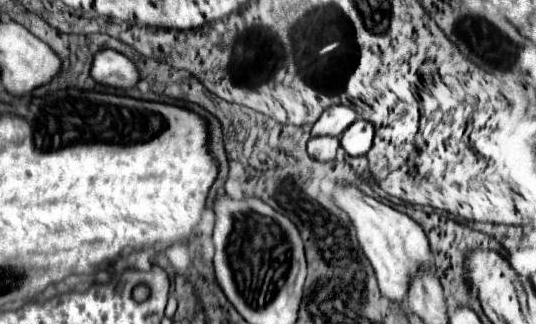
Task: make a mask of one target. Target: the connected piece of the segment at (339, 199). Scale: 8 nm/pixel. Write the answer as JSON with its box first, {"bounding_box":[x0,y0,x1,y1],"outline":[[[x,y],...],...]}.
{"bounding_box":[332,184,430,302],"outline":[[[336,184],[332,202],[350,218],[358,244],[376,272],[382,294],[394,302],[404,302],[410,274],[420,266],[430,266],[430,246],[422,226],[388,204],[366,196],[358,186],[352,184]]]}

